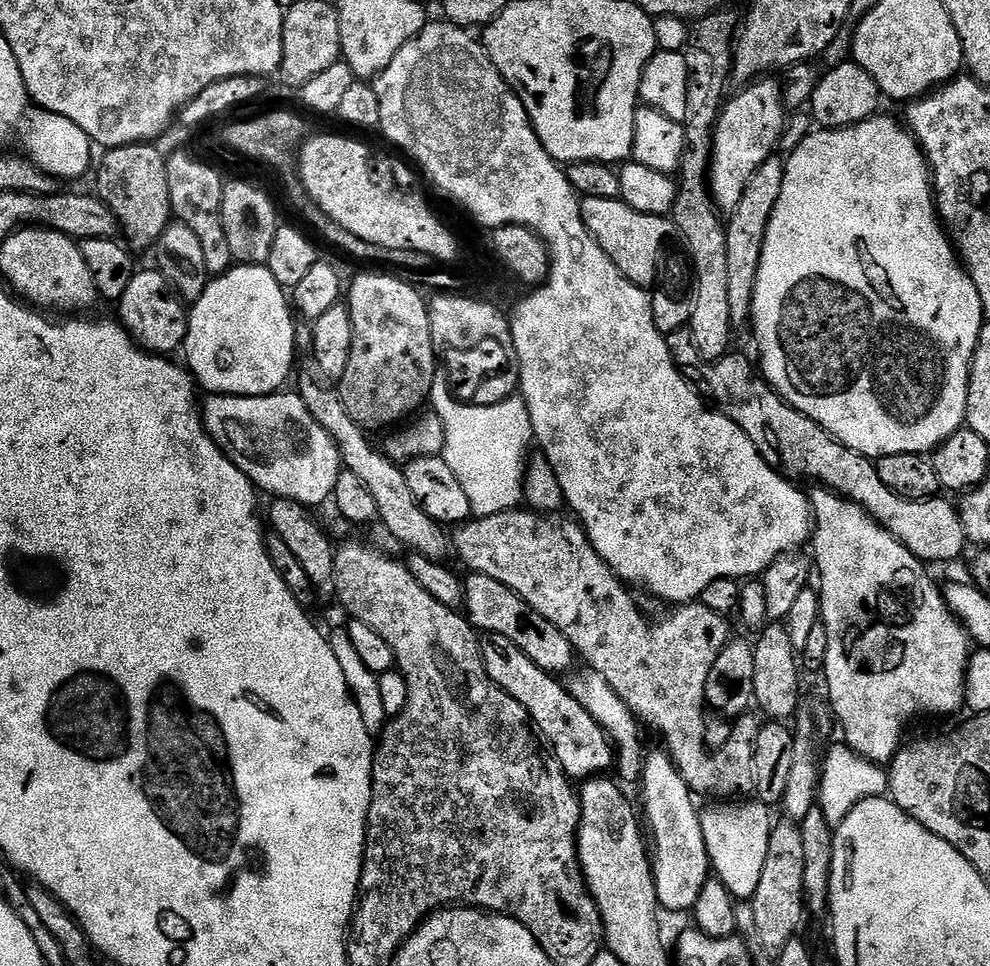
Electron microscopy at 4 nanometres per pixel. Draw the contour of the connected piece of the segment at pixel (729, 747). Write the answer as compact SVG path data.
M523 507L511 508L508 512L499 512L489 516L476 516L464 521L451 533L450 544L458 555L464 559L468 570L486 574L496 582L502 582L518 598L522 598L546 622L550 622L570 643L577 657L585 661L587 667L593 668L606 682L610 682L610 690L626 702L641 725L660 732L664 739L663 747L672 761L678 766L682 778L688 788L697 797L708 798L748 798L756 791L754 786L754 746L758 746L760 728L733 727L730 742L718 749L710 749L704 744L704 725L706 723L706 705L704 703L704 687L706 674L710 674L710 666L714 666L714 658L728 645L729 621L725 617L706 610L699 602L689 602L677 607L673 616L651 624L640 613L636 600L632 597L633 589L619 580L614 570L594 550L587 532L579 519L565 514L537 514Z

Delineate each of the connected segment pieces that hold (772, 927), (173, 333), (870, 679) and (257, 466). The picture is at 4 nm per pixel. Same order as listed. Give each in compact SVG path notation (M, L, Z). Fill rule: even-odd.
M792 822L777 823L770 834L770 846L766 850L766 862L762 866L762 878L758 881L758 890L754 890L750 903L754 910L757 936L762 938L766 949L779 950L786 942L797 939L800 923L806 917L804 903L804 883L802 873L805 870L802 851L802 834Z
M140 270L134 278L130 278L130 286L118 302L119 323L124 325L128 335L144 351L153 354L172 354L168 352L176 351L179 353L187 338L189 309L185 301L176 295L176 289L167 278L158 270L151 271Z
M823 486L813 489L810 503L814 527L810 549L815 571L816 568L820 571L820 623L826 626L822 677L828 683L828 700L844 731L845 742L856 751L853 753L857 757L884 766L902 747L904 727L915 716L948 716L965 707L964 678L970 637L948 608L941 585L936 585L924 569L927 568L925 561L910 554L898 538L890 535L853 500L845 500L839 492Z
M279 390L268 396L205 395L202 400L204 428L209 438L224 451L226 458L230 458L230 462L234 462L234 466L238 466L238 470L242 470L242 474L246 474L246 478L261 493L269 492L269 497L293 500L309 506L329 503L342 470L340 451L334 438L330 438L330 434L326 434L326 430L314 422L299 391L286 391Z

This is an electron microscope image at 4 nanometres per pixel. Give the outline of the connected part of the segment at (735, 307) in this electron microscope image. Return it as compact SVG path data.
M772 155L764 160L758 170L754 170L754 178L746 182L746 194L742 194L742 202L738 202L738 210L727 217L724 233L726 234L726 291L730 298L730 318L733 329L747 325L752 318L752 299L754 286L758 282L758 266L762 262L762 250L766 242L766 230L770 226L770 218L774 214L774 206L778 206L778 194L782 194L782 178L784 177L783 159Z

